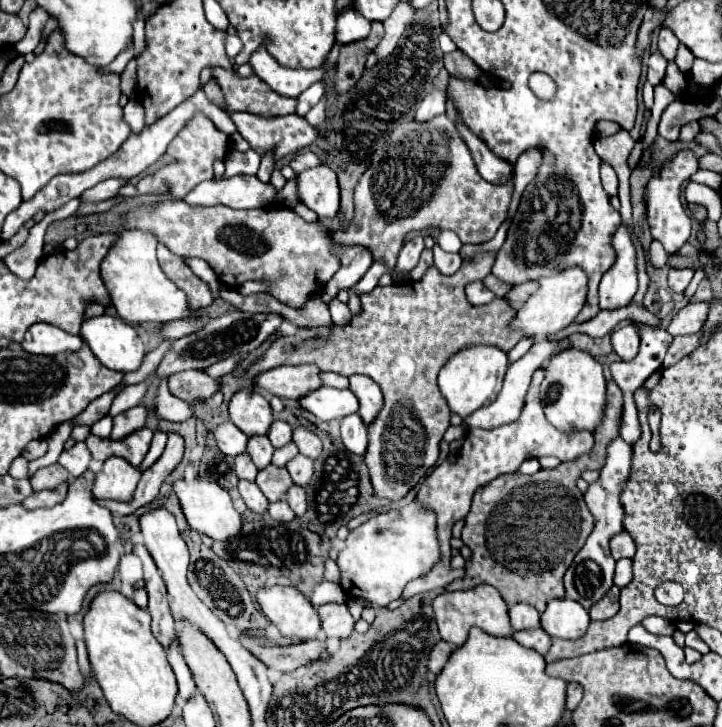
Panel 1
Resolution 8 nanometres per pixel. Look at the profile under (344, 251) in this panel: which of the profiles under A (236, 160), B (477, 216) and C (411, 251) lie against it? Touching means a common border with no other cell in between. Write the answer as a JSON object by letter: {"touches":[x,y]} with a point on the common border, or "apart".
{"A":"apart","B":{"touches":[356,244]},"C":"apart"}

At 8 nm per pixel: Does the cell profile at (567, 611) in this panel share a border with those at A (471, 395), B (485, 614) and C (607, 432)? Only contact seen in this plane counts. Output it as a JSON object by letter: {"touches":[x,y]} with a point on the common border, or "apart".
{"A":"apart","B":"apart","C":{"touches":[549,601]}}

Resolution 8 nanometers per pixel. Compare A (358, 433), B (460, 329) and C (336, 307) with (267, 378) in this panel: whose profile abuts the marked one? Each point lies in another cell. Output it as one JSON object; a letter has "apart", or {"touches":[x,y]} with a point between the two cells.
{"A":"apart","B":{"touches":[289,365]},"C":"apart"}

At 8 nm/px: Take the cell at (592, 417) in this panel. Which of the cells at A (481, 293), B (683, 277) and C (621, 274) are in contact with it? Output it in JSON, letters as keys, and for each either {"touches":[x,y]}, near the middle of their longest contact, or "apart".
{"A":"apart","B":"apart","C":"apart"}

